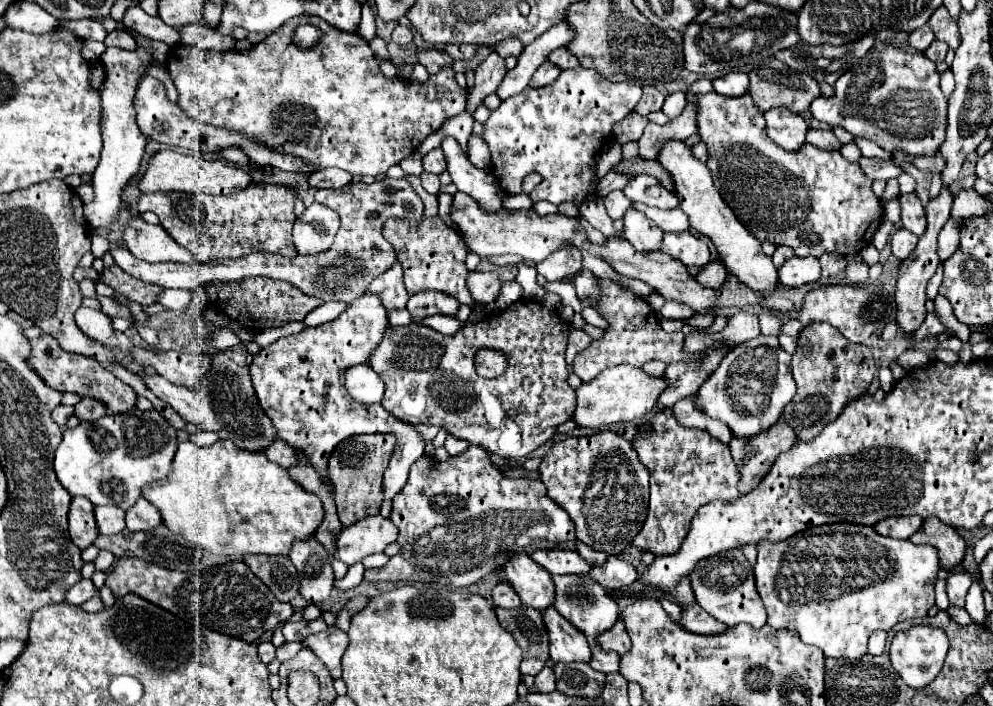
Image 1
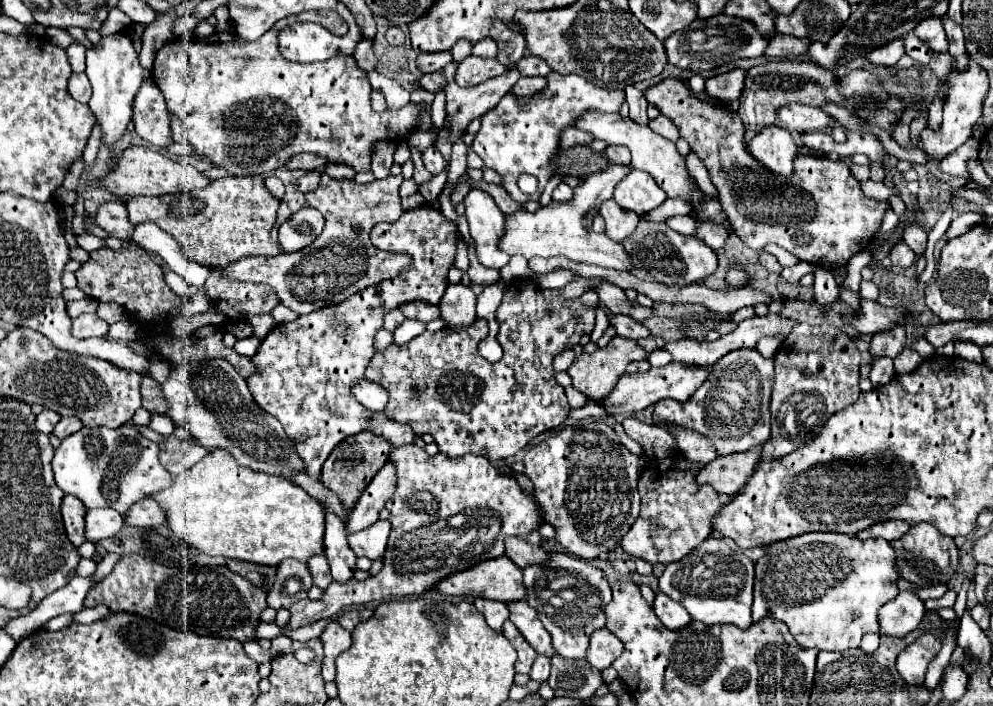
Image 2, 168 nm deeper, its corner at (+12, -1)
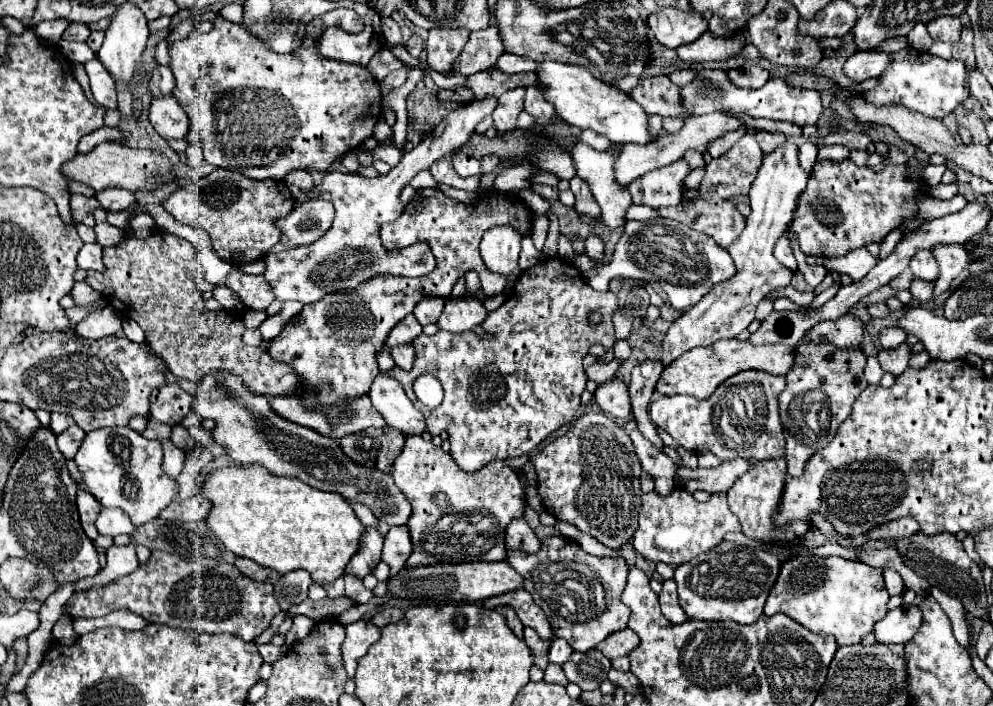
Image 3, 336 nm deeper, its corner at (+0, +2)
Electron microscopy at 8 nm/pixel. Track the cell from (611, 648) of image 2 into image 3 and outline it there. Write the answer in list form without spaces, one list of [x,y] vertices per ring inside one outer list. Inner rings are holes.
[[[625,628],[623,632],[613,632],[611,636],[607,636],[603,644],[597,644],[597,650],[601,650],[603,656],[613,660],[619,656],[627,656],[637,646],[639,646],[639,636],[633,630]]]

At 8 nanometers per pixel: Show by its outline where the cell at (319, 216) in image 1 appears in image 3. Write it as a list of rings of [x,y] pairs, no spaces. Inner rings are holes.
[[[317,198],[303,204],[297,204],[291,216],[277,222],[279,230],[293,242],[295,246],[307,246],[319,240],[333,224],[333,204]]]

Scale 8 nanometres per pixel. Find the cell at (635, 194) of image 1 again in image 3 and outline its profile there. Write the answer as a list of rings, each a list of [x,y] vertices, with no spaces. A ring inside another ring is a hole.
[[[677,160],[665,168],[647,172],[645,176],[633,180],[627,190],[633,196],[635,204],[649,208],[667,208],[677,206],[683,198],[683,178],[689,174],[685,160]]]

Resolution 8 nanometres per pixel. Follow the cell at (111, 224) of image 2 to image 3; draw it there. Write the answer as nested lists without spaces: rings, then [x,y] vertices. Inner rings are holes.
[[[107,188],[95,194],[95,198],[99,200],[101,208],[109,210],[109,212],[123,212],[129,210],[131,204],[135,204],[135,194],[127,192],[123,188]]]

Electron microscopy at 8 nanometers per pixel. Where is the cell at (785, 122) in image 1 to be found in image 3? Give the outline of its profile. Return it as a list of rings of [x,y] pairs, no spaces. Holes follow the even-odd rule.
[[[787,140],[773,152],[763,156],[763,164],[759,166],[757,178],[749,190],[751,214],[747,216],[747,226],[741,232],[739,240],[729,246],[729,254],[735,262],[737,274],[723,284],[715,284],[707,296],[703,296],[695,306],[685,310],[669,328],[661,348],[663,348],[663,364],[673,362],[683,352],[695,346],[711,346],[721,338],[733,338],[741,330],[745,330],[753,318],[759,300],[773,292],[775,288],[789,286],[793,272],[785,268],[773,256],[773,244],[787,230],[793,220],[793,212],[797,208],[797,198],[805,190],[809,174],[799,164],[799,148]]]

